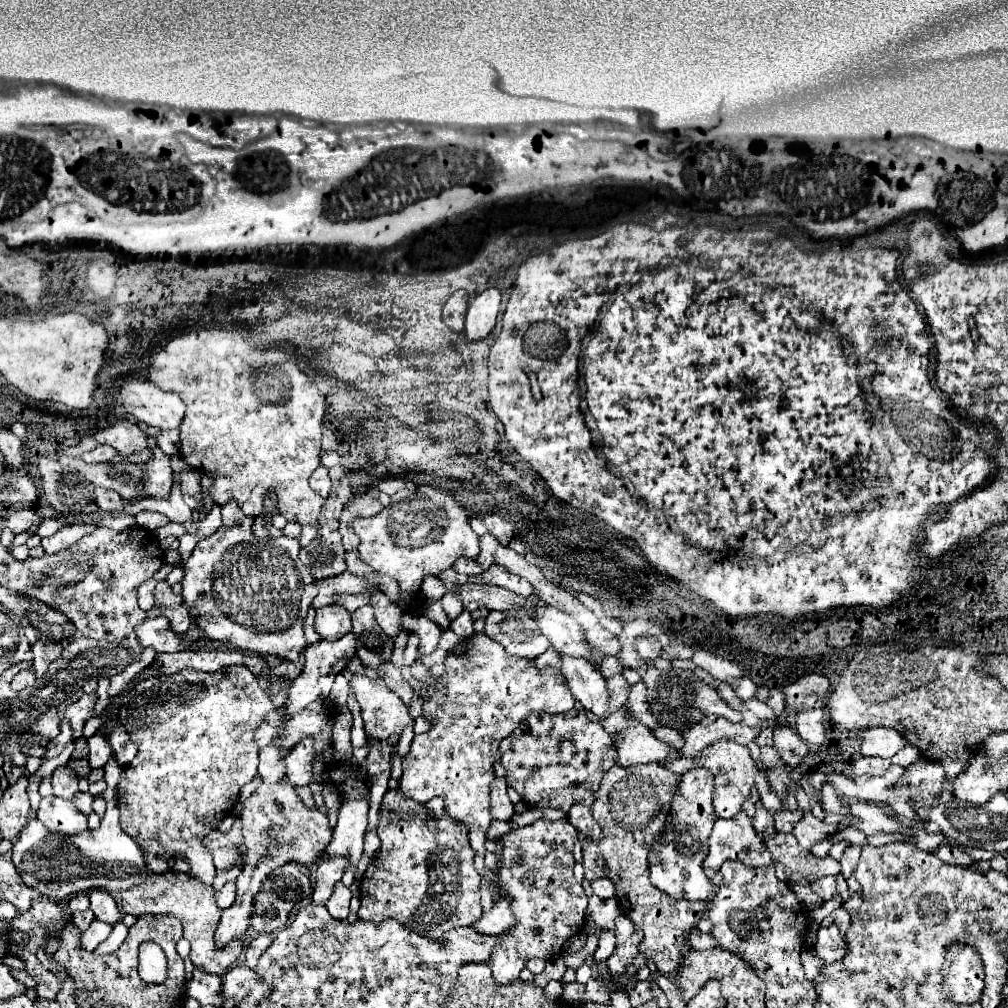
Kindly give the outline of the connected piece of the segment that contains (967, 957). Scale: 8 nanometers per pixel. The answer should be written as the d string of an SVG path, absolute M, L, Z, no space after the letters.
M954 944L942 968L944 994L956 1004L974 1004L984 990L984 972L978 952L964 944Z

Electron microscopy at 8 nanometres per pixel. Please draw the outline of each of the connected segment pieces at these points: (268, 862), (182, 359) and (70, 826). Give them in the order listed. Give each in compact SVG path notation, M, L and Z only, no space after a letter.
M282 778L280 782L276 782L276 786L264 786L262 790L256 790L242 808L242 822L244 822L244 846L248 848L246 852L246 864L242 874L236 878L236 902L226 908L222 912L220 924L216 928L216 946L224 946L232 940L244 940L246 938L246 928L248 928L248 918L252 914L252 900L256 896L256 892L262 886L262 880L276 870L278 866L284 866L288 862L300 862L300 864L312 864L316 860L316 856L320 856L326 848L326 844L330 842L332 836L332 828L328 824L326 814L322 814L318 808L306 808L304 802L298 798L294 786L290 786L290 782L286 782L286 778Z
M198 330L198 332L190 332L186 336L178 336L174 340L170 340L160 354L156 356L152 370L150 370L150 382L154 382L156 386L160 386L162 390L174 390L180 394L180 398L186 404L186 418L184 424L180 424L180 456L194 468L200 468L204 472L210 472L214 476L214 486L212 486L212 500L216 504L226 504L228 500L238 502L238 506L242 508L244 514L250 516L258 516L264 510L264 496L274 494L276 496L276 510L286 516L286 520L290 522L298 522L302 526L306 524L318 524L320 518L320 510L324 506L324 498L320 494L316 494L310 484L308 478L310 474L318 468L320 464L320 438L322 438L322 420L326 414L326 400L324 394L320 390L316 390L316 382L312 382L312 378L308 378L296 364L292 364L290 356L286 356L282 352L282 356L276 350L256 350L240 332L228 332L228 330Z
M58 796L42 798L36 818L44 822L50 832L58 834L80 834L88 828L86 816L74 806L74 802Z

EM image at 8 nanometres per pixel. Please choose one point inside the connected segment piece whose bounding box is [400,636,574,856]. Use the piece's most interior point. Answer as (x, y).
(487, 693)

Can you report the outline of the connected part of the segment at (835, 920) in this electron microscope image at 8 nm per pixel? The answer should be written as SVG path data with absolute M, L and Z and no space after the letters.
M844 908L834 910L829 916L823 919L820 926L826 927L831 924L836 924L838 930L842 930L842 934L846 934L846 930L850 928L850 914L848 914L848 910L844 910Z

